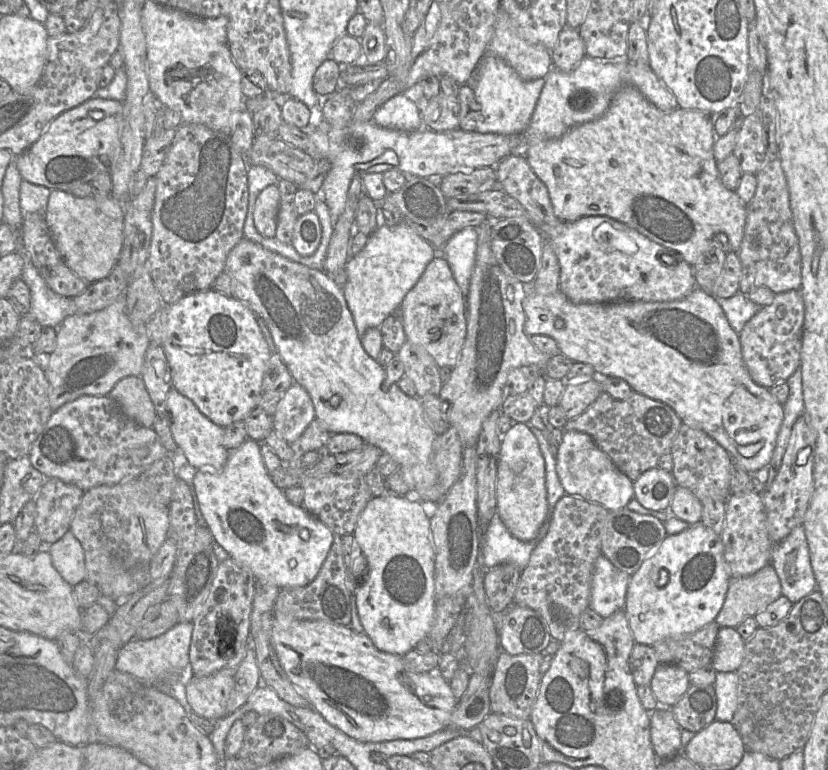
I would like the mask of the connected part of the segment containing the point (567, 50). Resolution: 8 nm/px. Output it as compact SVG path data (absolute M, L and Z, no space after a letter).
M565 25L551 50L553 68L571 72L585 57L585 46L579 30Z

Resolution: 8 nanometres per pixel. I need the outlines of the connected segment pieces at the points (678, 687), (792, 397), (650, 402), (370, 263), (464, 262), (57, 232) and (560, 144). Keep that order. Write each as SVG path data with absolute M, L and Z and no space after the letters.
M659 665L649 686L658 706L672 707L690 686L688 672L675 665Z
M801 366L790 376L786 383L789 386L789 397L783 404L784 418L777 436L771 461L768 465L769 477L766 486L770 486L777 476L793 425L804 414Z
M603 391L584 413L569 420L563 429L590 435L616 467L634 482L645 471L658 467L662 455L671 453L682 424L676 412L663 402L635 392L625 400L616 400Z
M405 221L398 225L378 227L365 247L348 259L344 271L346 282L341 287L359 336L382 322L401 306L406 294L416 285L427 265L435 258L436 249Z
M466 227L460 230L459 232L455 233L453 236L451 236L451 238L443 246L443 257L446 259L451 268L454 279L458 284L464 299L466 300L466 306L467 306L467 297L469 293L470 279L476 259L477 239L478 239L478 228Z
M51 190L45 221L66 265L80 278L94 283L107 277L117 264L123 246L124 205L114 197L76 197Z
M626 85L613 95L608 109L600 117L573 127L559 138L531 139L526 142L525 148L520 153L525 156L533 172L546 186L554 214L560 221L573 222L586 216L607 216L637 230L650 240L677 252L688 264L693 266L707 251L710 241L715 236L725 252L731 250L736 253L738 253L744 237L747 204L742 201L735 190L728 189L722 183L717 169L718 161L713 151L715 140L712 115L698 110L685 110L680 107L672 110L661 110L648 101L638 89Z

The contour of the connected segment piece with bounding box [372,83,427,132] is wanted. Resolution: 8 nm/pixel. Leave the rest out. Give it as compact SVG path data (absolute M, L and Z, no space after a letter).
M420 83L387 100L377 109L373 123L378 126L412 132L427 128L417 106L417 98L422 90Z

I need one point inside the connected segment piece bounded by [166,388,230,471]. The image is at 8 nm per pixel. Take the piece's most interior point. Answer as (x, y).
(200, 440)

